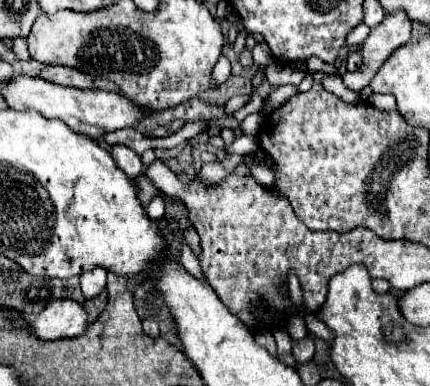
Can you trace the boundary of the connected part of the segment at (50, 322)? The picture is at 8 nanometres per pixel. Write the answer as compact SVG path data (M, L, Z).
M56 299L52 301L32 323L36 337L62 339L62 337L78 337L90 325L86 307L76 299Z

